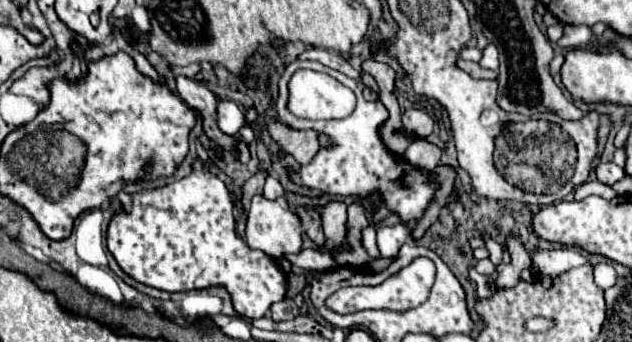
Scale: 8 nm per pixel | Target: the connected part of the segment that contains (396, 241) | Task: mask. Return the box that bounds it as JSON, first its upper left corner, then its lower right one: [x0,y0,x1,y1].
[275,60,437,258]

